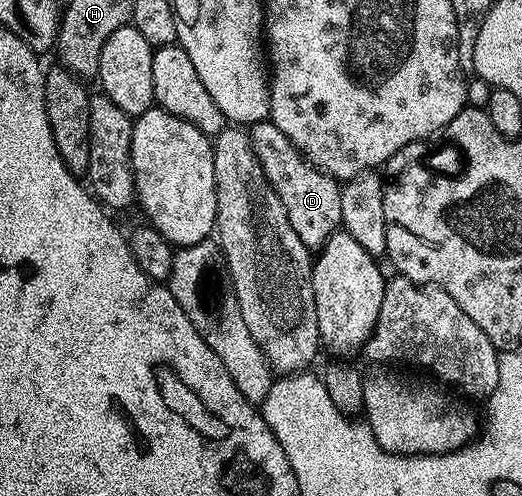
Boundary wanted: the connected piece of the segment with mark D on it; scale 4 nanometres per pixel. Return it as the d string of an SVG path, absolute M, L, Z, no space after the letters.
M267 120L253 123L248 133L256 156L262 162L264 176L268 176L276 196L284 200L284 208L288 212L292 228L296 228L296 236L304 240L309 250L317 251L342 225L342 191L338 179L331 178L306 161L306 157L295 148L292 140L288 140L288 136L284 136L284 132L280 132L280 128L276 128L274 122Z

